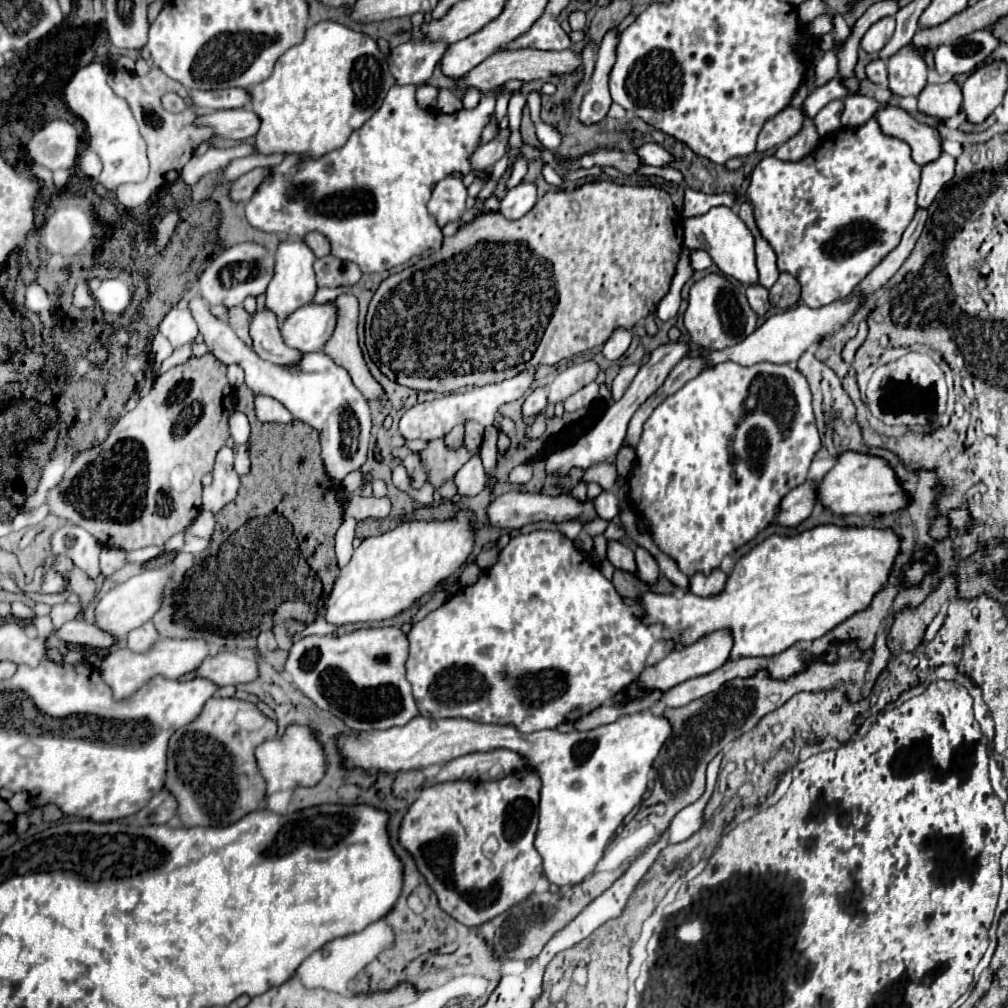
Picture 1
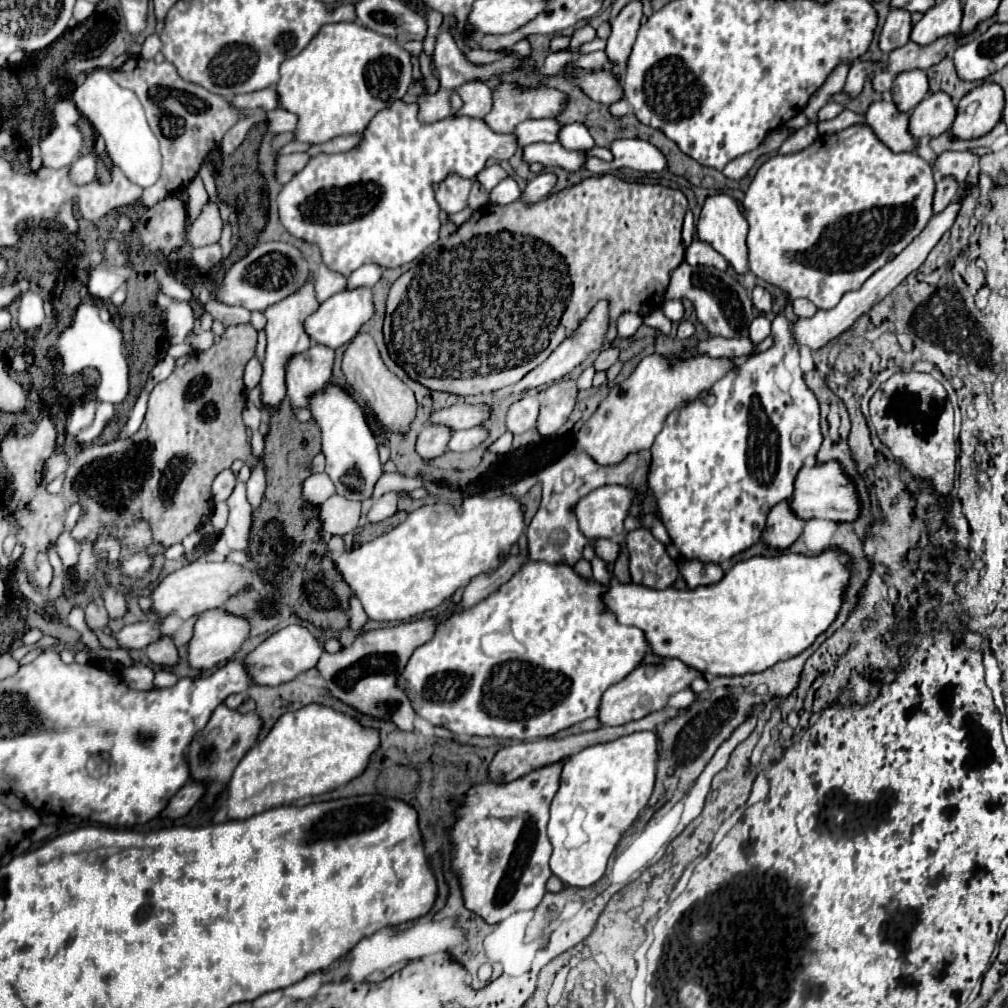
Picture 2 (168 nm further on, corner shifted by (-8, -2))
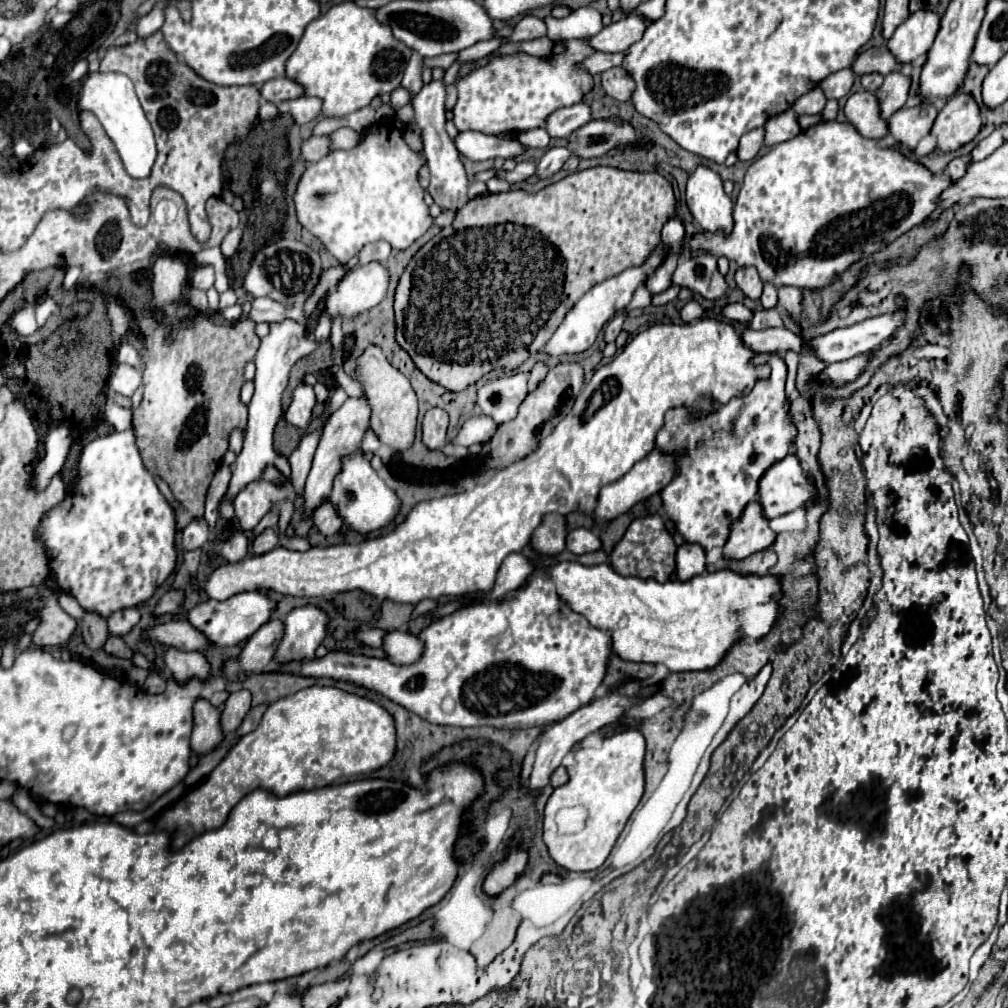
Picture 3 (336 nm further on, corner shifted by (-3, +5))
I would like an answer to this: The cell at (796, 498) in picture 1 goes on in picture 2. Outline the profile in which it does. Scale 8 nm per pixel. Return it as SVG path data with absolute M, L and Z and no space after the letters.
M783 500L781 504L773 506L767 516L763 540L771 548L785 550L801 536L803 526L805 526L805 520L801 520L799 516L793 516L793 510L789 508L789 500Z

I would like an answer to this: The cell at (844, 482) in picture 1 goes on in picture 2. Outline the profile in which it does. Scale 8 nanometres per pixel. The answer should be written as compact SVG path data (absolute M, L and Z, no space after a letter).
M829 460L825 464L817 464L813 468L801 468L795 480L795 494L791 496L791 508L793 512L803 518L827 518L835 522L853 522L861 516L861 502L857 486L851 482L851 478L845 474L839 460Z

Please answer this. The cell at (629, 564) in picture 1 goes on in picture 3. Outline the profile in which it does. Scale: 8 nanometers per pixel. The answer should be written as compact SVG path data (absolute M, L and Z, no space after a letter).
M580 527L580 529L574 529L566 535L566 549L580 557L584 553L598 551L600 549L600 539L596 537L594 531Z

